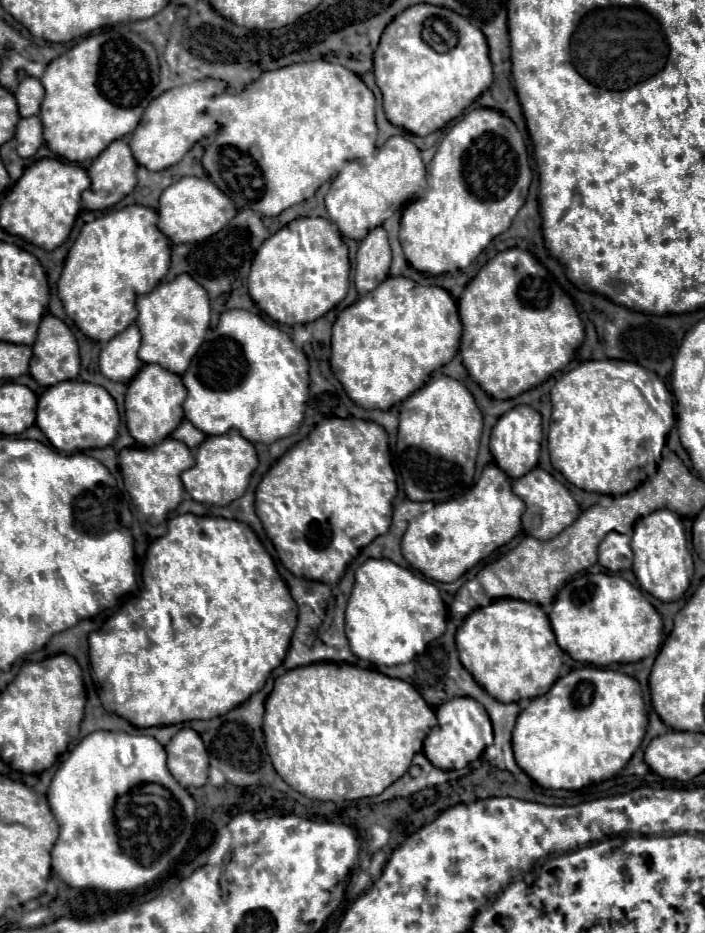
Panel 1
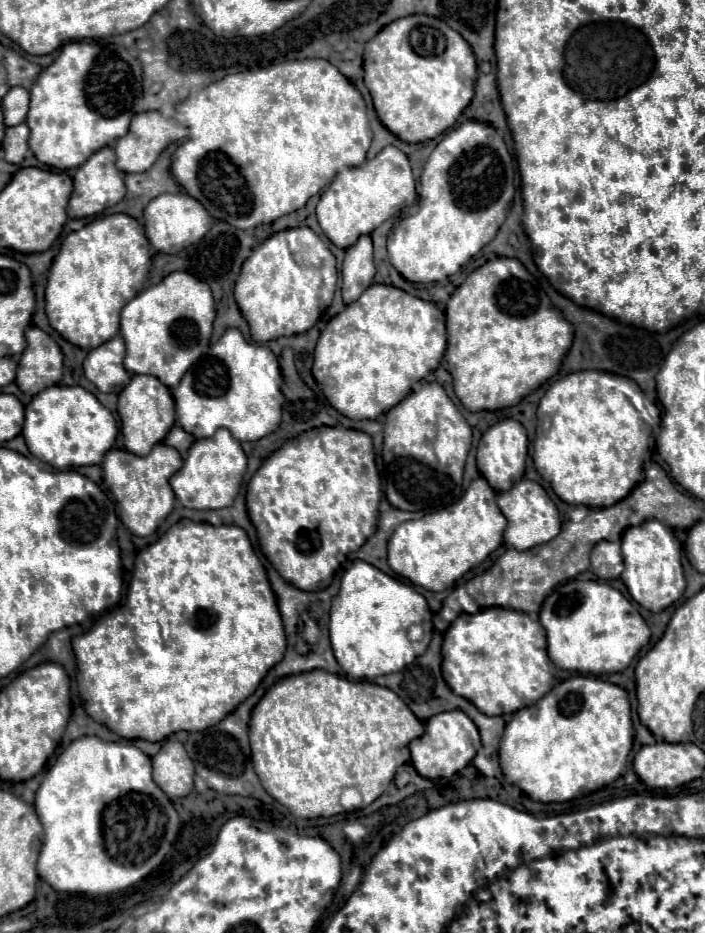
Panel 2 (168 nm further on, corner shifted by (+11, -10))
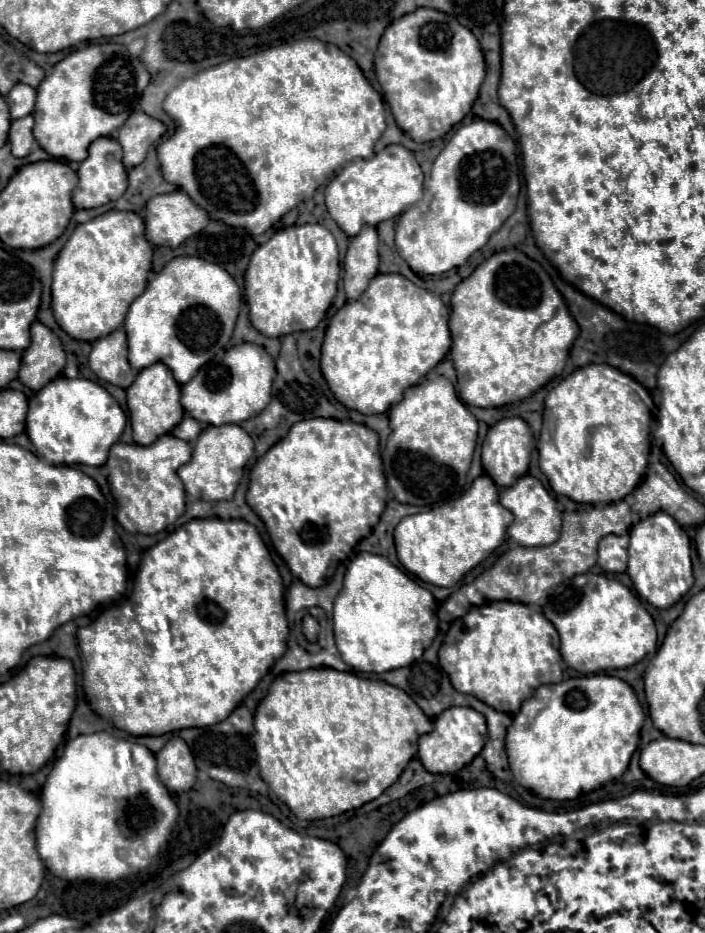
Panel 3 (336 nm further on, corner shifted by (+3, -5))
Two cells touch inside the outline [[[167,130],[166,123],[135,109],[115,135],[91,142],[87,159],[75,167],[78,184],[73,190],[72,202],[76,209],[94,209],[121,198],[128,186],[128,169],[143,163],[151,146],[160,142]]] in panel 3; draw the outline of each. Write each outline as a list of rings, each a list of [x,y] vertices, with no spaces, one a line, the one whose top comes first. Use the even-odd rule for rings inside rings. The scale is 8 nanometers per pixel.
[[[135,109],[130,119],[115,133],[117,142],[123,148],[124,167],[131,169],[143,163],[151,146],[160,142],[167,130],[166,123]]]
[[[115,135],[95,139],[88,148],[87,159],[75,167],[78,184],[72,194],[76,209],[94,209],[123,196],[128,186],[128,169],[123,165],[123,148]]]

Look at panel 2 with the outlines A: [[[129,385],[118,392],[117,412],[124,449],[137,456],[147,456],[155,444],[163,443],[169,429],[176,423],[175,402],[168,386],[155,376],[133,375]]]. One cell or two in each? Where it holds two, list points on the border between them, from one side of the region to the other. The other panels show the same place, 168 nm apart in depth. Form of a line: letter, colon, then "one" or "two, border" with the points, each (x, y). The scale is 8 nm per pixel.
A: one

